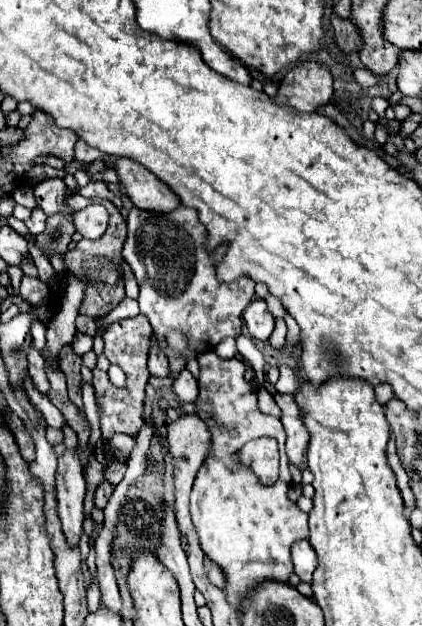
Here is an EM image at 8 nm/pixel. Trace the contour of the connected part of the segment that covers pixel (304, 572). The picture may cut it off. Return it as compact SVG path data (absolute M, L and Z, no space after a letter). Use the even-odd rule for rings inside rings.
M307 539L295 541L291 545L291 561L295 565L295 573L299 575L299 579L311 583L311 575L317 567L317 555Z

